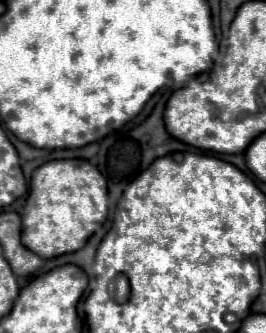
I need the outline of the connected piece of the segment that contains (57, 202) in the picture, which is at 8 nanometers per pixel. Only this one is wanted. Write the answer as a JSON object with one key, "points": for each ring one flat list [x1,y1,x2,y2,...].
{"points":[[53,160,31,176,29,204,23,214,23,246,41,258,55,258,85,246,89,236,107,218,107,180,87,160]]}

